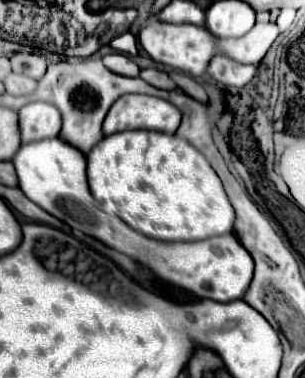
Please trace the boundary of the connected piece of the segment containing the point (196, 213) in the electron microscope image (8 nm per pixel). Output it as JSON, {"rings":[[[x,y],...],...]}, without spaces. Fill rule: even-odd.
{"rings":[[[126,130],[100,140],[100,144],[96,144],[96,148],[92,148],[92,152],[86,158],[88,158],[88,184],[96,200],[104,204],[108,212],[112,210],[114,202],[116,214],[136,232],[166,242],[204,240],[232,232],[236,216],[224,192],[224,186],[216,176],[214,168],[204,158],[204,154],[196,150],[188,140],[166,132]]]}

